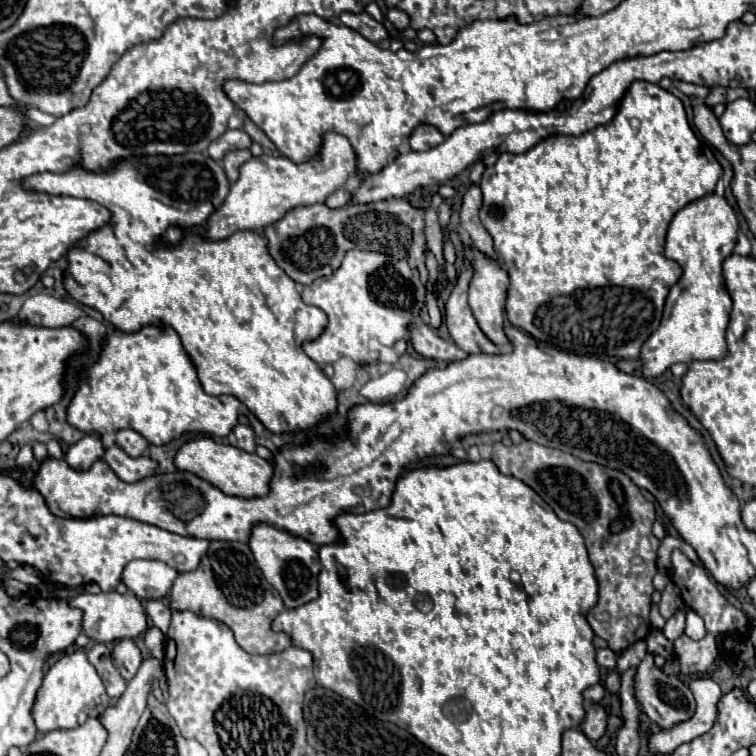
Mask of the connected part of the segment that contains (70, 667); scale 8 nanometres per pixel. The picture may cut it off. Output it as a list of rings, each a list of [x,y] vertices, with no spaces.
[[[83,649],[75,653],[63,655],[45,675],[43,685],[37,695],[37,703],[33,709],[33,719],[39,733],[47,733],[53,729],[73,729],[83,723],[87,717],[101,715],[109,707],[109,695],[105,691],[103,681],[99,679],[97,671],[89,663]]]

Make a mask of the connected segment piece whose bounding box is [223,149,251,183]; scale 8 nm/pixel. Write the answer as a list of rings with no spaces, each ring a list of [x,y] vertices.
[[[237,149],[237,151],[229,151],[223,159],[223,169],[225,169],[225,175],[229,179],[229,183],[237,181],[237,173],[239,173],[239,167],[251,157],[251,151],[249,149]]]

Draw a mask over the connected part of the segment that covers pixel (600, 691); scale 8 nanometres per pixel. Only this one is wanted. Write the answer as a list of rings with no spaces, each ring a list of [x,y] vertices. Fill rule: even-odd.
[[[595,684],[594,686],[586,689],[583,692],[583,697],[585,700],[592,700],[594,702],[599,702],[606,694],[605,687],[601,684]]]

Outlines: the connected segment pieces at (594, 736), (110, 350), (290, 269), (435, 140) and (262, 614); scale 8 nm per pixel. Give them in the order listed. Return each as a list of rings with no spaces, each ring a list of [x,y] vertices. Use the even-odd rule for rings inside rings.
[[[587,703],[587,717],[581,723],[581,731],[593,741],[597,743],[605,731],[607,731],[607,711],[599,705],[599,703]]]
[[[145,327],[139,333],[115,331],[107,337],[105,349],[99,361],[89,369],[87,381],[81,383],[73,401],[67,409],[69,425],[77,427],[83,433],[103,433],[133,429],[141,433],[151,445],[165,445],[173,439],[179,439],[183,433],[201,433],[207,437],[227,437],[229,431],[237,425],[239,401],[231,395],[213,397],[207,395],[197,377],[197,369],[181,345],[179,335],[171,327]]]
[[[387,199],[367,205],[355,203],[343,209],[329,209],[327,205],[305,205],[291,209],[283,219],[267,225],[263,229],[263,237],[267,239],[267,249],[275,263],[295,283],[301,285],[311,285],[315,279],[339,269],[343,255],[349,249],[379,251],[389,253],[389,257],[407,257],[409,265],[413,265],[421,273],[421,279],[427,281],[423,217],[423,209],[415,209],[403,199]]]
[[[419,125],[413,131],[413,135],[409,139],[409,145],[411,145],[413,151],[427,151],[431,147],[441,145],[443,141],[445,141],[445,137],[435,127],[431,127],[431,125]]]
[[[211,541],[199,567],[191,573],[179,573],[175,579],[169,593],[169,607],[175,611],[193,611],[201,617],[225,623],[247,653],[269,655],[285,649],[279,645],[277,633],[271,629],[273,619],[285,609],[283,601],[263,577],[247,543]]]

